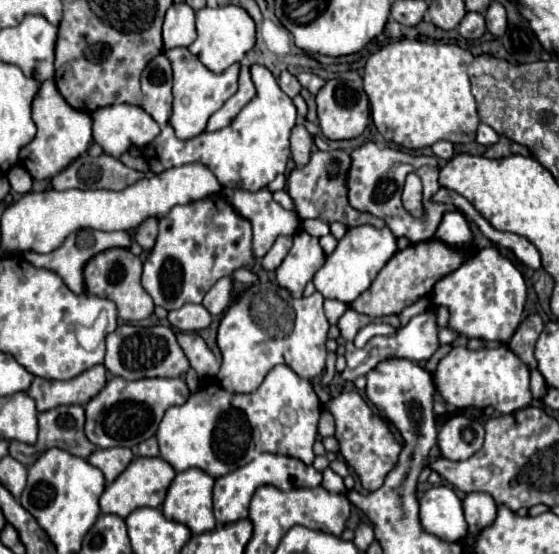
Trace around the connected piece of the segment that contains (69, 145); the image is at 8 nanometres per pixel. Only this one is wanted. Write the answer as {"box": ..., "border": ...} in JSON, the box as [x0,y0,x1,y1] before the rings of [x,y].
{"box":[20,80,92,180],"border":[[[54,80],[42,82],[40,94],[34,100],[32,106],[32,118],[38,126],[36,138],[20,150],[20,164],[30,172],[34,180],[46,180],[56,176],[60,170],[64,170],[70,162],[74,162],[78,156],[82,156],[90,142],[92,142],[92,118],[86,112],[74,110],[60,92],[56,90]]]}

